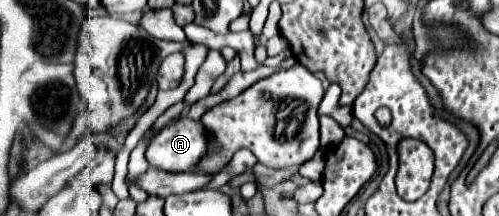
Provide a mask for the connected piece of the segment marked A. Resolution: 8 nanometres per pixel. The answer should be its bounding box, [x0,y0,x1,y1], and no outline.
[145,118,205,172]

